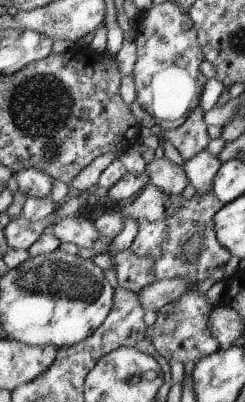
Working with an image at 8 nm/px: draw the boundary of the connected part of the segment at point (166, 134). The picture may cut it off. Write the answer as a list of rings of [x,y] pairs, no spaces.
[[[198,103],[194,107],[194,111],[177,128],[163,130],[158,135],[158,140],[170,143],[178,151],[182,160],[187,162],[188,159],[204,150],[209,142],[206,124],[202,121],[202,116]]]

